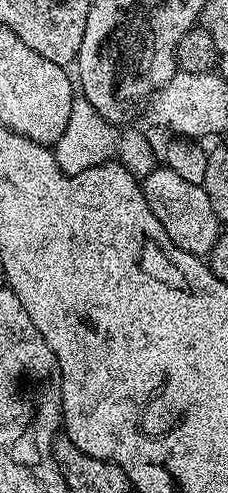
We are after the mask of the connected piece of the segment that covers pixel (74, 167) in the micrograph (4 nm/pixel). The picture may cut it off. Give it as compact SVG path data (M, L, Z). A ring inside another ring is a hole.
M74 95L70 119L67 120L63 134L53 145L56 162L59 164L60 170L65 174L78 175L80 172L85 172L89 167L106 165L116 157L115 152L119 146L121 150L119 161L122 166L127 167L129 172L138 178L149 175L156 165L155 154L150 142L135 130L125 133L120 142L117 134L118 131L99 116L98 110L84 95Z

